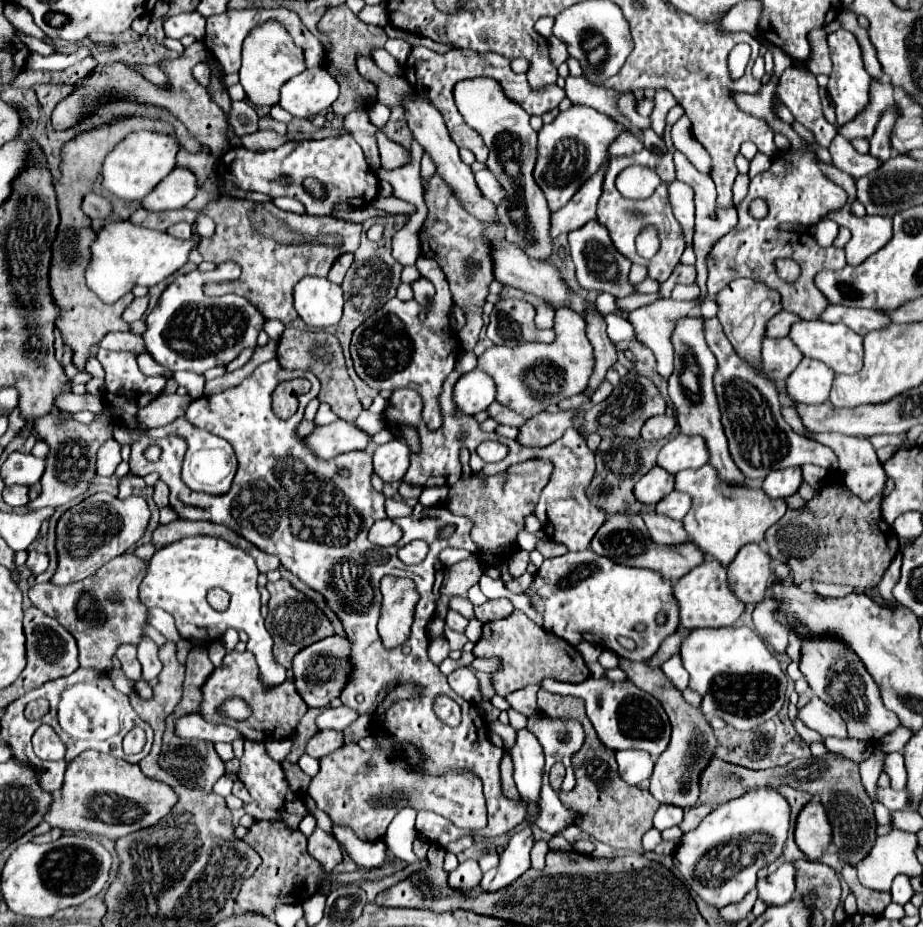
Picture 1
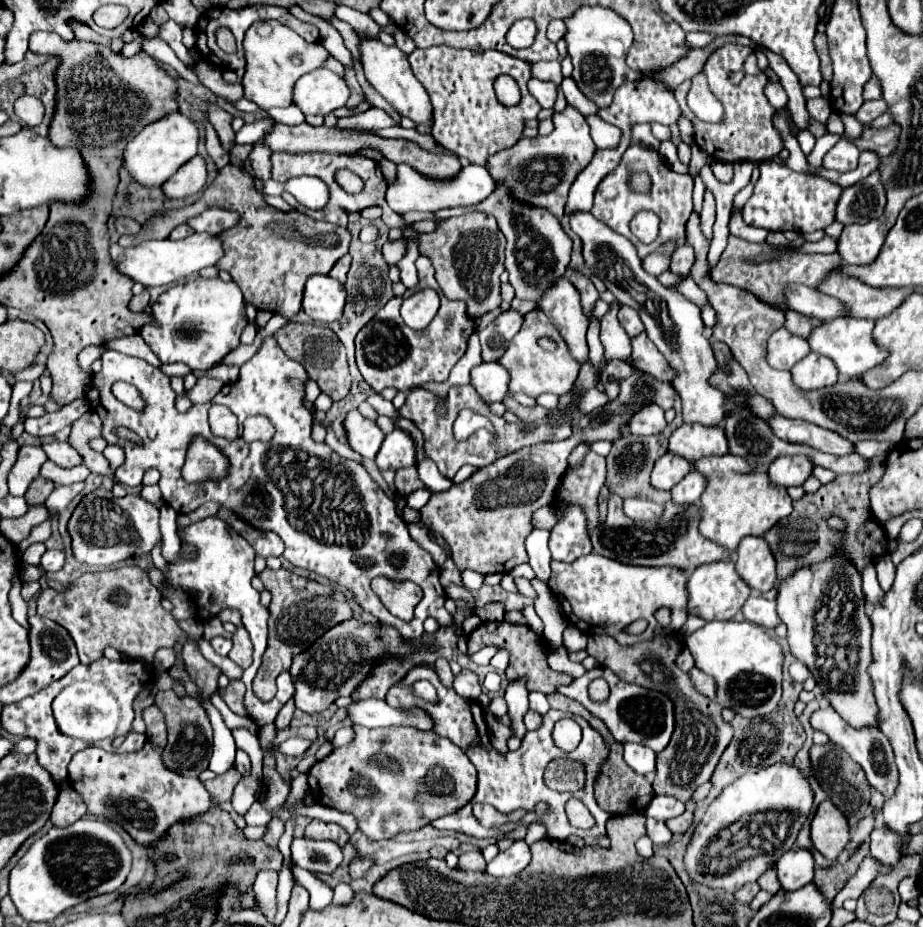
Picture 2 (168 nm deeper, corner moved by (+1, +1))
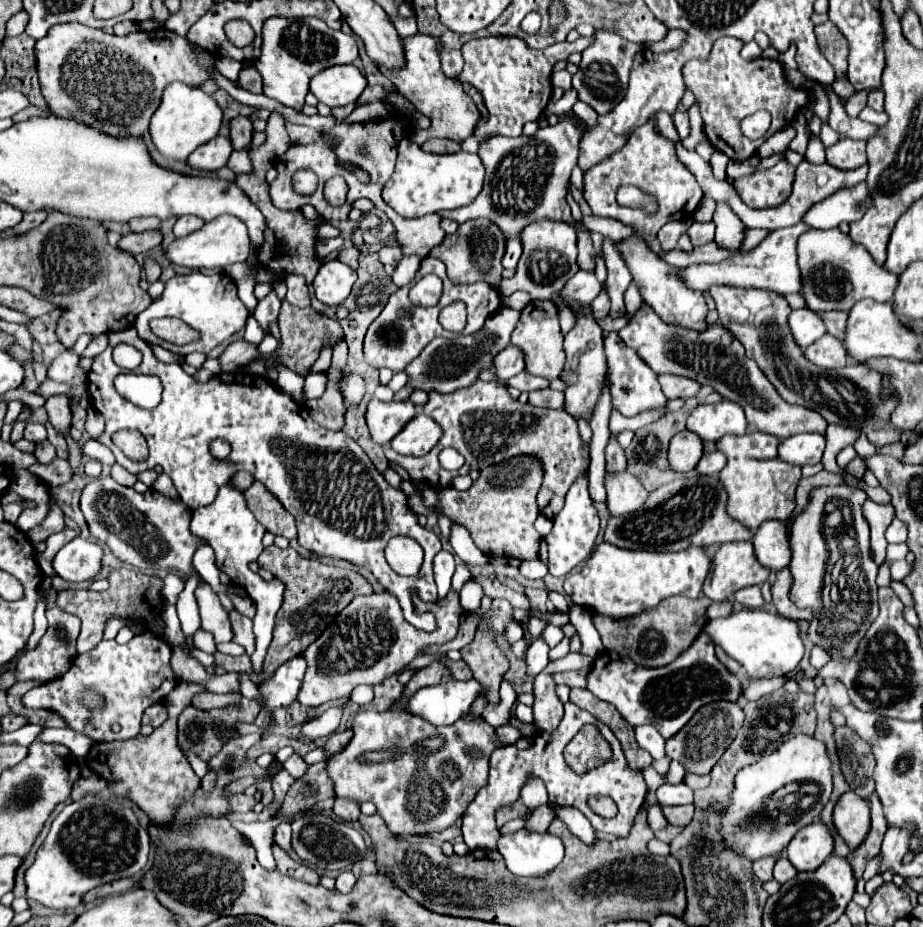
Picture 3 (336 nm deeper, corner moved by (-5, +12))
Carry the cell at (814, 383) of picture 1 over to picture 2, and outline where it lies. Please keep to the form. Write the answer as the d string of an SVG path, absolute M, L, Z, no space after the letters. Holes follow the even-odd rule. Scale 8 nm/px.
M814 352L802 358L790 372L792 372L792 382L796 384L796 388L806 392L832 386L836 384L836 376L838 376L838 370L832 364L832 360L824 356L816 356Z

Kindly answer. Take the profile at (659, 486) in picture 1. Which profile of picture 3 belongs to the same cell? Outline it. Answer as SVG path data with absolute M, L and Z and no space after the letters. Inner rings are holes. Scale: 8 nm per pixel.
M682 431L672 437L668 449L668 461L674 471L686 473L696 467L702 457L702 439L692 431Z

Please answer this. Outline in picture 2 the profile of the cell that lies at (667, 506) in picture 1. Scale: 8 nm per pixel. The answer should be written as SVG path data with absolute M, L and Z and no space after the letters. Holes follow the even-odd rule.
M692 470L682 482L678 482L670 494L672 494L672 502L678 506L688 506L688 504L696 504L700 494L704 492L704 478Z

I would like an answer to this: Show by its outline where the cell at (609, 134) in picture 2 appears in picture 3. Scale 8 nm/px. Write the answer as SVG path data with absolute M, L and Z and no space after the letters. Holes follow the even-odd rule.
M577 101L573 106L573 112L588 125L596 125L598 114L588 104Z

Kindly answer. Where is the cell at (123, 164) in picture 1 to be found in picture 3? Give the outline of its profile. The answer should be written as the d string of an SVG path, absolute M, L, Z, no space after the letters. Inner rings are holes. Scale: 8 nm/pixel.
M170 83L164 89L164 101L160 103L160 109L152 115L150 121L150 135L156 145L156 149L170 157L170 159L188 159L188 155L218 135L218 129L222 125L222 109L220 105L204 93L200 87L188 87L184 83Z

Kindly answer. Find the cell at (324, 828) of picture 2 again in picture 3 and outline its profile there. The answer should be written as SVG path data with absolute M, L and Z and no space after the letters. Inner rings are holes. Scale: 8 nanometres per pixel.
M336 797L332 809L334 809L334 815L342 821L358 821L358 817L360 817L360 803L354 799Z

